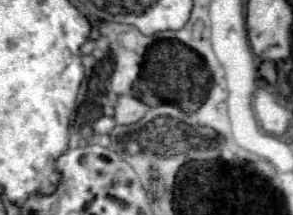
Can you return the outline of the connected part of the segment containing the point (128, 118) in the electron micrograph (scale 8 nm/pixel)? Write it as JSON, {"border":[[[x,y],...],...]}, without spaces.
{"border":[[[118,96],[114,120],[116,124],[136,124],[144,114],[148,112],[148,106],[140,102],[134,96]]]}

